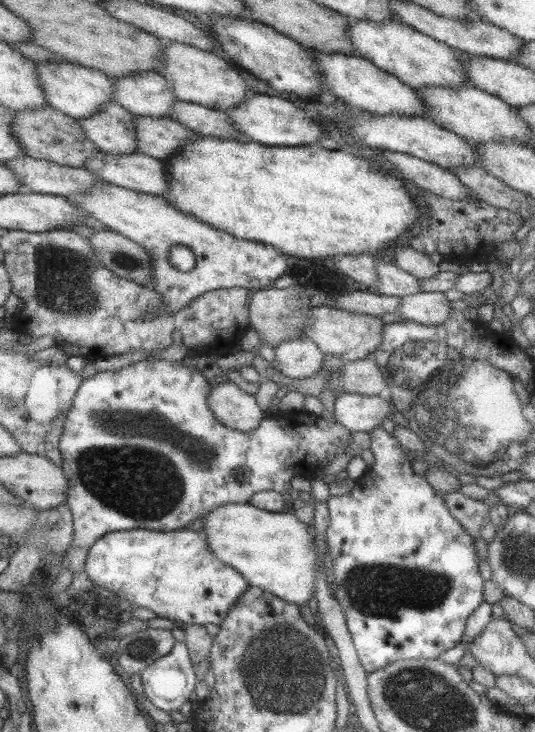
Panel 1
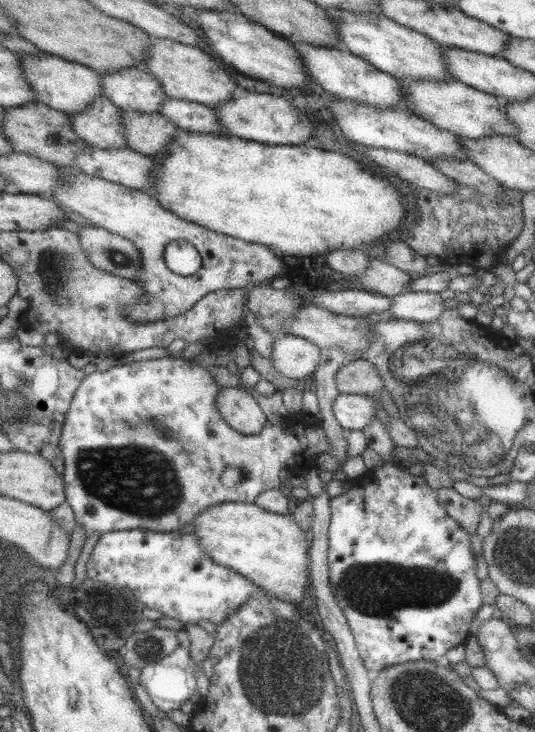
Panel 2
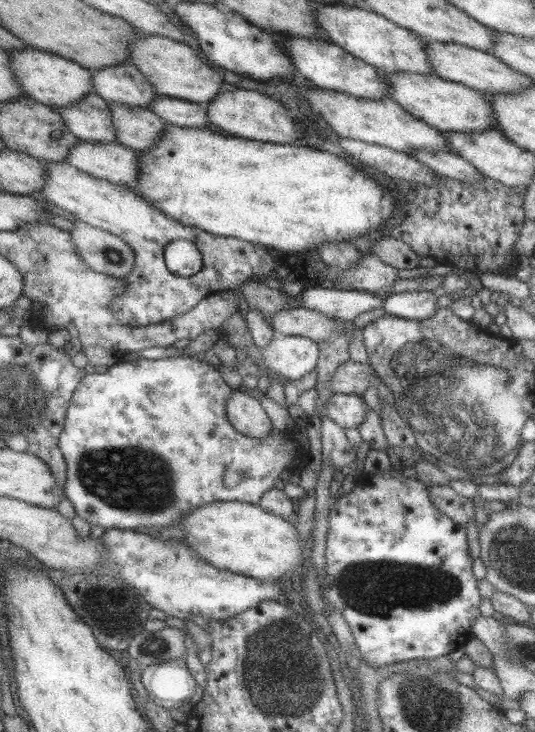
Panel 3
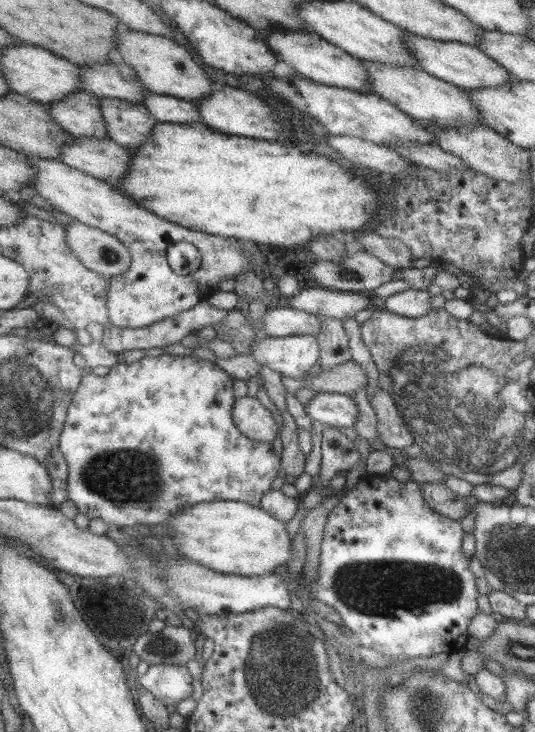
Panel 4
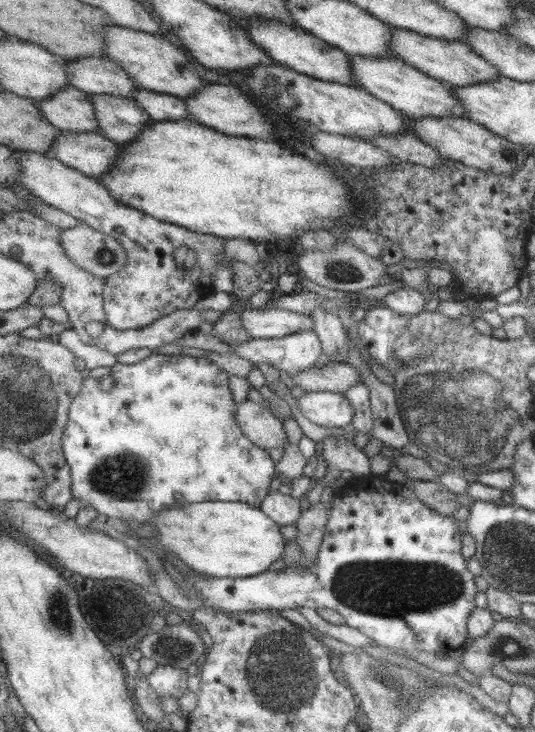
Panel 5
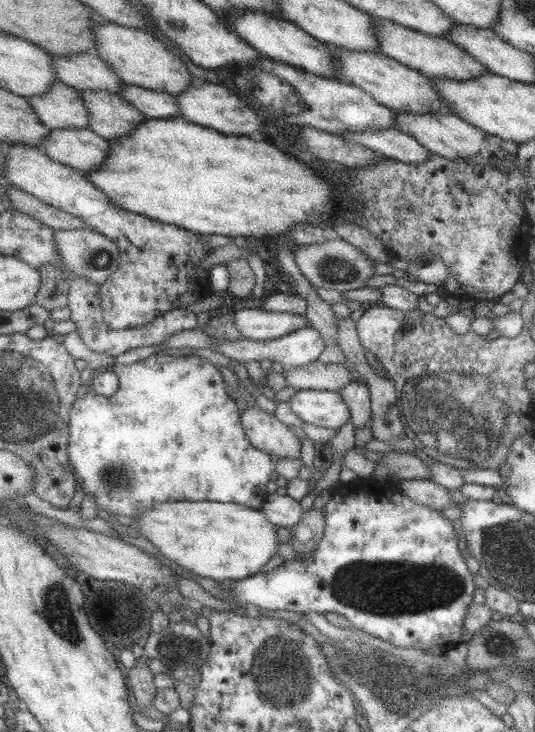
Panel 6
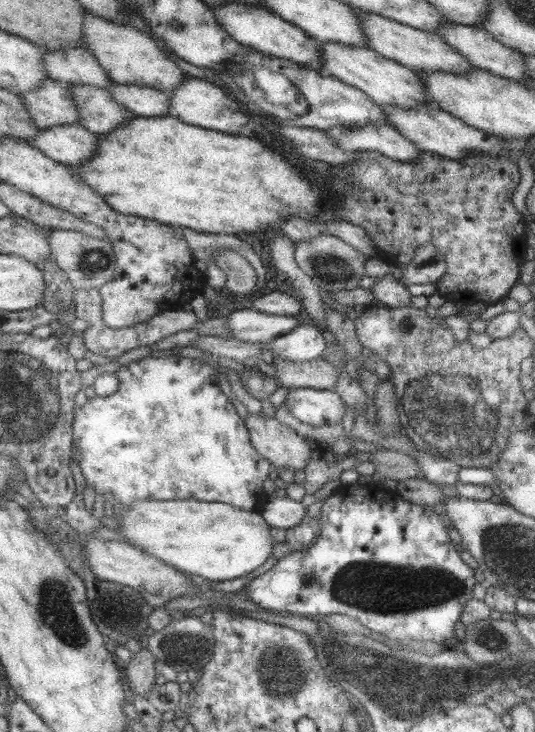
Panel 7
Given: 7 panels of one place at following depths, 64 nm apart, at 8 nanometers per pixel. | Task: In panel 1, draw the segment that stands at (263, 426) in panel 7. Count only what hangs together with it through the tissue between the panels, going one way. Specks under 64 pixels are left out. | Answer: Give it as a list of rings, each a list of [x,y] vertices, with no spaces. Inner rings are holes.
[[[231,382],[219,384],[209,392],[209,408],[215,420],[241,434],[257,430],[265,416],[255,396],[245,394]]]

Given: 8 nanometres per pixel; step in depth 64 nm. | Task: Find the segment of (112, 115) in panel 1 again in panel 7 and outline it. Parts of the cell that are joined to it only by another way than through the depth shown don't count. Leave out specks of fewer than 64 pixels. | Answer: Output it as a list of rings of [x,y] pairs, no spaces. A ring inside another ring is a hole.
[[[45,78],[39,88],[17,92],[21,96],[21,102],[29,114],[29,120],[39,130],[57,126],[57,124],[77,124],[77,108],[73,104],[73,98],[69,96],[69,90],[65,84]]]

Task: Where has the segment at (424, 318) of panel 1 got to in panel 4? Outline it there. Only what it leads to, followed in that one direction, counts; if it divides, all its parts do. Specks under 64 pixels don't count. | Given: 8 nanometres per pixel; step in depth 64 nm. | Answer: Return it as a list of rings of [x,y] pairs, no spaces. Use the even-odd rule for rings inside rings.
[[[403,290],[385,298],[383,308],[395,316],[423,318],[429,312],[431,294],[425,290]]]

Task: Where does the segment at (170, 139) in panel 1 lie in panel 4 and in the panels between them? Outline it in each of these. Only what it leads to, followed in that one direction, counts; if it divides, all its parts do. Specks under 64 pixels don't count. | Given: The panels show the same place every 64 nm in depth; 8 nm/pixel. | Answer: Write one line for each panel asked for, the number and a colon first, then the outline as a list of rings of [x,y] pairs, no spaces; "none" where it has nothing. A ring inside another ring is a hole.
2: [[[121,110],[121,124],[127,148],[151,156],[159,154],[167,144],[171,144],[177,126],[165,116],[155,112],[129,112]]]
3: [[[109,102],[109,116],[113,122],[115,142],[125,148],[131,148],[133,152],[145,152],[153,148],[163,128],[167,126],[167,122],[155,116],[149,108],[139,106]]]
4: [[[99,98],[101,116],[107,128],[107,138],[123,148],[139,148],[145,144],[157,120],[143,104],[131,104],[127,100]]]

